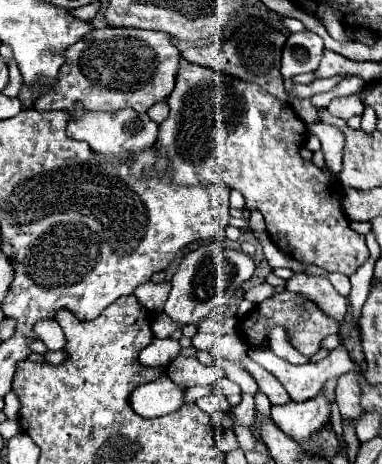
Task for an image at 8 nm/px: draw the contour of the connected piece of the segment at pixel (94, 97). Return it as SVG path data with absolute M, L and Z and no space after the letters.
M100 28L84 40L68 46L66 62L58 72L54 88L34 104L38 110L72 110L72 102L82 102L86 110L134 108L146 112L152 104L166 100L174 88L180 50L166 32L138 28Z

